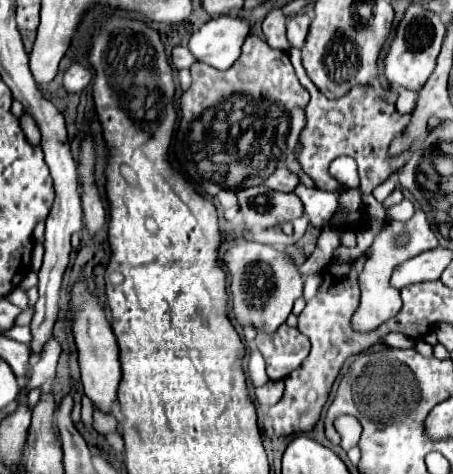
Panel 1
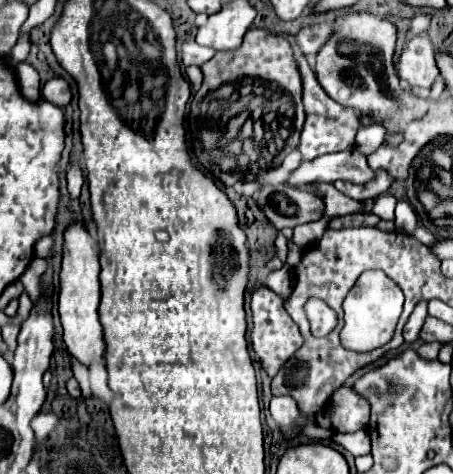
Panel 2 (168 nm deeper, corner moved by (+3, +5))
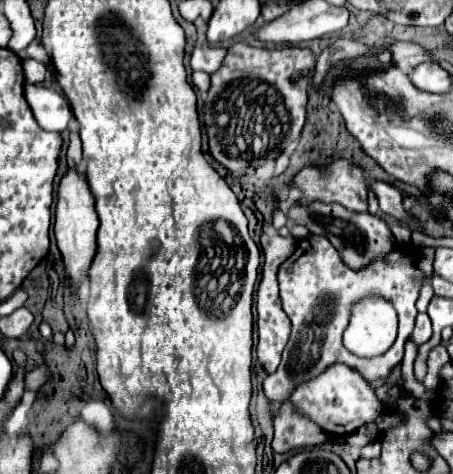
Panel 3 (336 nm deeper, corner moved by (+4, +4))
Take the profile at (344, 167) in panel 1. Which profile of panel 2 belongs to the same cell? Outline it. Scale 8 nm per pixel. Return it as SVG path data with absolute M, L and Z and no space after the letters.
M344 150L324 154L310 162L302 162L296 170L290 172L286 184L302 188L316 182L334 182L348 180L354 184L366 184L374 176L372 168L366 162L366 156L358 150Z

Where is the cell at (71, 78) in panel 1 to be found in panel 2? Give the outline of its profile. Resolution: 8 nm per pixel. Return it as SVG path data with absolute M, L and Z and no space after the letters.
M52 78L52 80L48 80L48 82L44 84L40 96L42 96L46 102L62 108L62 106L68 106L68 104L70 104L70 100L72 100L72 90L70 90L70 84L68 84L64 78Z

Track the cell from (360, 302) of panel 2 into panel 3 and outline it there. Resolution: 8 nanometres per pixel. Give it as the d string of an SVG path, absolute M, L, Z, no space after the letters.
M365 299L353 307L343 345L359 357L383 355L397 337L397 313L383 299Z

